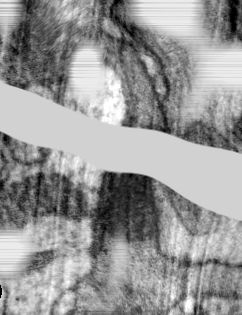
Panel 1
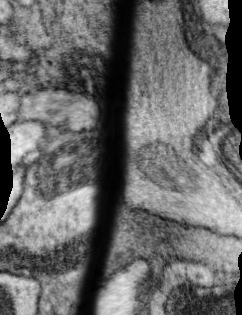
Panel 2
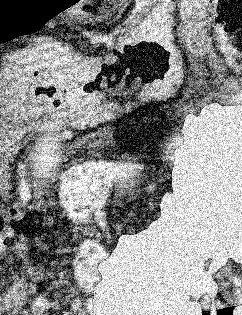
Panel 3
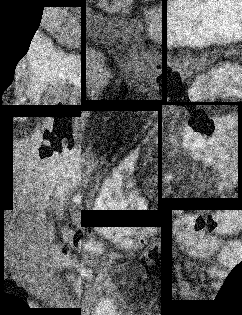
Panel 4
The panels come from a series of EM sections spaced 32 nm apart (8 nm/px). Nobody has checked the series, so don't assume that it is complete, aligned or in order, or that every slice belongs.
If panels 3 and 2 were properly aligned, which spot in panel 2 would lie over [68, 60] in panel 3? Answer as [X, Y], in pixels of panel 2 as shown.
[189, 120]

